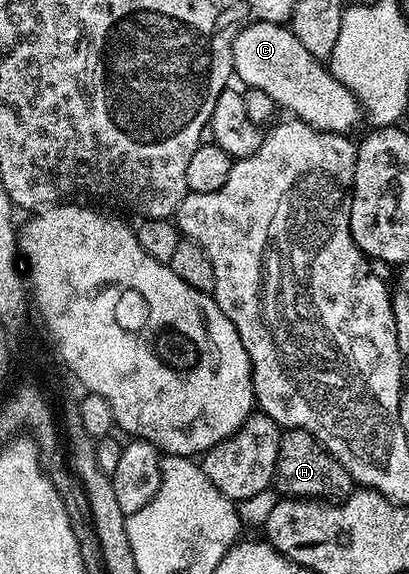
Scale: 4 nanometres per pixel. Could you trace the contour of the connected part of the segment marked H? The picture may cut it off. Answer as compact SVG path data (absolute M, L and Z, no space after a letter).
M284 430L281 433L274 486L281 490L281 495L309 500L343 500L354 489L350 472L346 472L346 468L330 456L327 448L305 430Z

